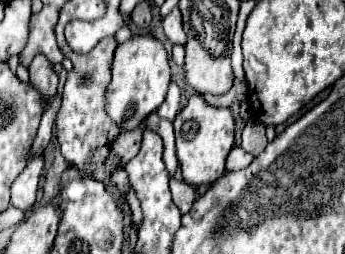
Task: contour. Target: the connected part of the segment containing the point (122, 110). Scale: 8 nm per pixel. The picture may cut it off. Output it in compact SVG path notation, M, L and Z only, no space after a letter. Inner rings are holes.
M136 35L126 43L118 45L114 51L112 63L112 81L106 91L106 107L108 115L114 123L120 125L122 131L136 129L150 113L154 113L166 97L170 85L170 65L168 53L160 39L154 35Z

